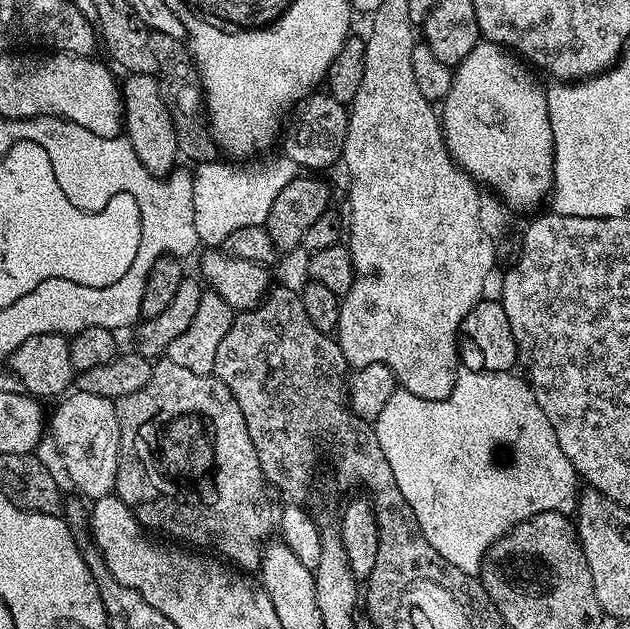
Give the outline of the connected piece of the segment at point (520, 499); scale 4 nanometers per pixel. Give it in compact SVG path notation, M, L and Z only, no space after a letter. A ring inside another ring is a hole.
M461 370L457 373L457 381L451 390L451 394L442 400L428 400L419 398L415 394L404 390L398 390L391 394L387 406L383 406L382 413L373 424L375 434L379 438L379 446L387 457L387 463L391 465L391 471L395 473L395 482L399 485L399 491L407 502L411 502L411 510L415 510L415 518L425 535L424 543L435 546L439 554L447 562L465 571L471 576L477 576L481 571L481 563L485 561L485 555L493 547L503 534L507 534L519 522L531 518L535 514L544 512L572 513L577 507L579 495L579 477L577 471L571 466L567 454L559 447L559 438L555 438L555 430L551 430L551 422L547 422L547 414L543 414L539 402L535 402L535 394L531 390L529 381L524 375L507 372L471 372Z

